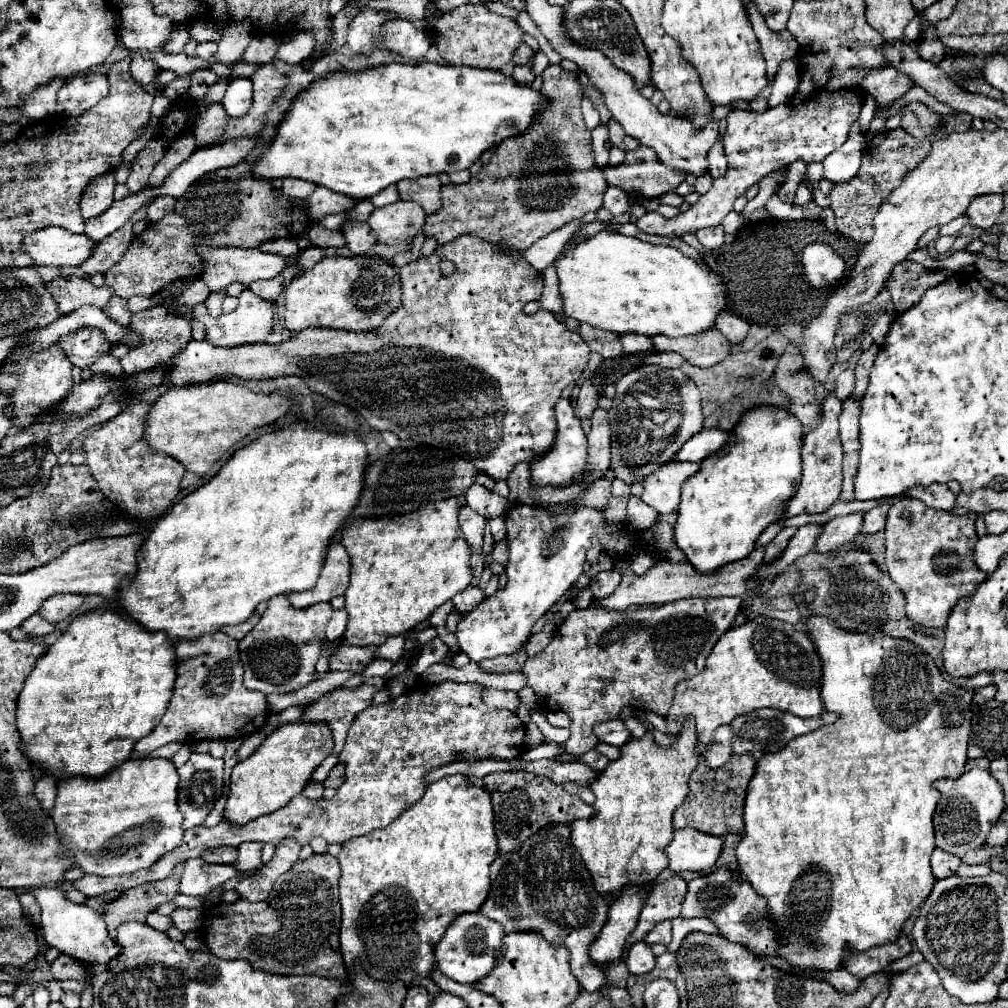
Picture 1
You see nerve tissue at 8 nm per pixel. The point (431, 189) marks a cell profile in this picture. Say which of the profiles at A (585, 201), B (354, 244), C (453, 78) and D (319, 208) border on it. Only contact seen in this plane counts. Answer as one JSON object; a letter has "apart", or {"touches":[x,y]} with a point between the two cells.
{"A":{"touches":[441,203]},"B":"apart","C":{"touches":[416,177]},"D":"apart"}

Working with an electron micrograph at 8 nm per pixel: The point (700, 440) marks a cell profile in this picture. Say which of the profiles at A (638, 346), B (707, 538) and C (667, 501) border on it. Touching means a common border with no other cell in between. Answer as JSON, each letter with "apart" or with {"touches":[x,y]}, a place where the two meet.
{"A":"apart","B":{"touches":[718,449]},"C":{"touches":[687,461]}}

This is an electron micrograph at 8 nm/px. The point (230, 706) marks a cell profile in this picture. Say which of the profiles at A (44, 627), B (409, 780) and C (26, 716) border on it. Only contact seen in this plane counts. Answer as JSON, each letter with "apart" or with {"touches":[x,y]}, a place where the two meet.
{"A":"apart","B":"apart","C":{"touches":[168,701]}}

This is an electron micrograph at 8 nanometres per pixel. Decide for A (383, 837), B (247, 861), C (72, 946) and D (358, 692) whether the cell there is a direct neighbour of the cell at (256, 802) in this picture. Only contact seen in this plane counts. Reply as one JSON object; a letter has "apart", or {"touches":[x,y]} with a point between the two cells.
{"A":"apart","B":"apart","C":"apart","D":{"touches":[332,738]}}

